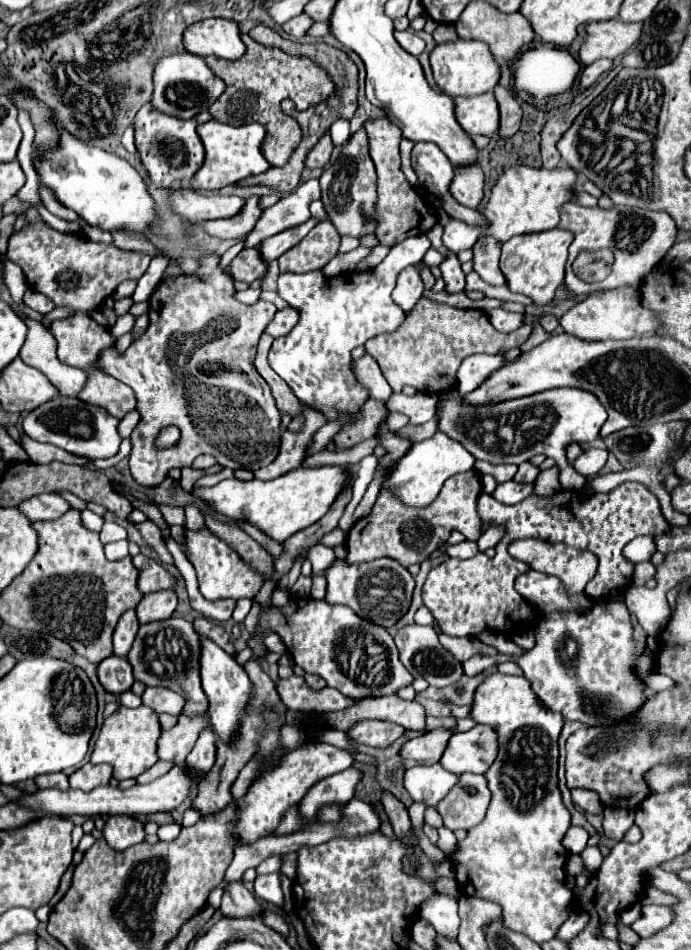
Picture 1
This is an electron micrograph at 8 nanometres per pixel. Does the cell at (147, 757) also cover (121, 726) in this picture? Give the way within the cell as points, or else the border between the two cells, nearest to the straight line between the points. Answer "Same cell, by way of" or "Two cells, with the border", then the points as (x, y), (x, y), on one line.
Same cell, by way of (139, 740)

